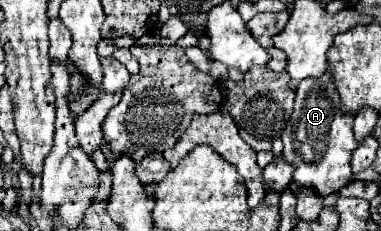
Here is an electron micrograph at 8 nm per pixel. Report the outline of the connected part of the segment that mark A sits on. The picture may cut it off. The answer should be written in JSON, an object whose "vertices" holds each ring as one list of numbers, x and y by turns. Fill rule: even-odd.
{"vertices":[[325,72,319,78,307,78,299,84,297,88,297,96,295,96,295,110,287,122,287,128,281,136,285,148,283,148,283,158,295,166,293,172,293,180,299,184,307,184,311,188,315,188,317,196,325,198,331,192,339,192,345,184,349,184,351,180,351,152,357,148,355,138,353,138,353,114,351,112,343,112,341,110,341,102,339,102,339,92,331,80,331,76]]}

